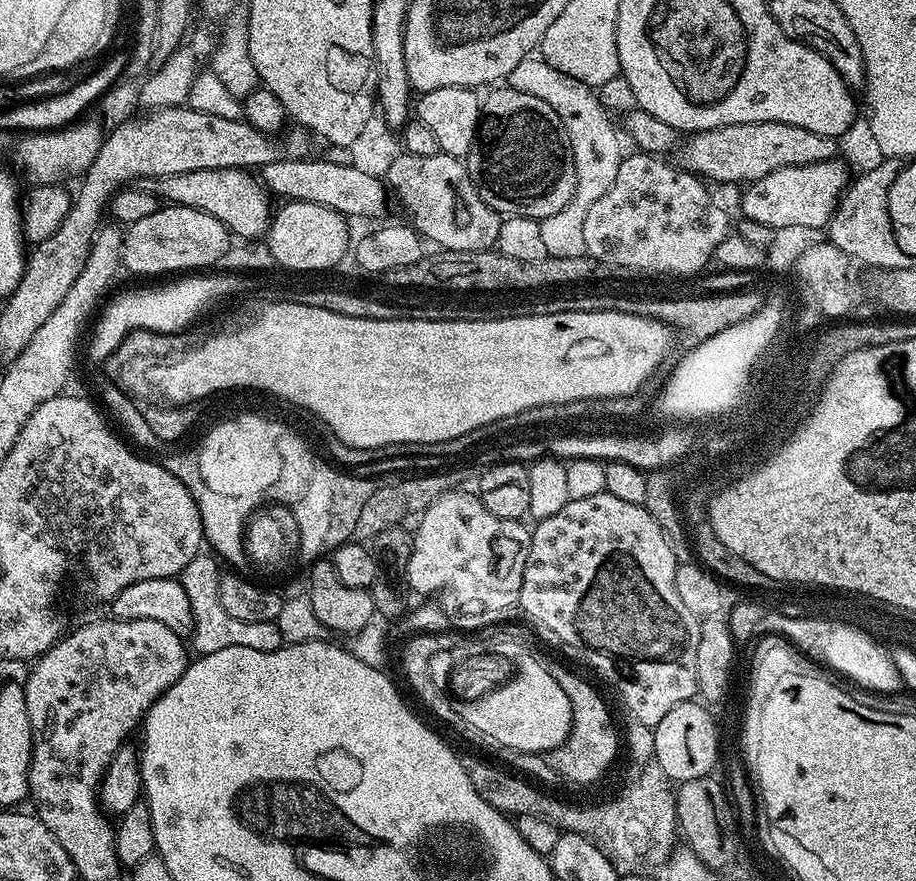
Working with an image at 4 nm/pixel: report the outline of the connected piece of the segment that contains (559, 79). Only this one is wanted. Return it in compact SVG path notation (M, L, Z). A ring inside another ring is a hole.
M531 56L518 62L508 75L506 84L509 88L542 98L561 119L562 126L566 129L571 152L574 154L575 194L562 210L541 221L542 239L549 256L574 258L585 255L583 223L586 222L586 215L591 206L613 186L624 157L614 126L597 97L599 95L592 88L560 70L555 70L541 57Z

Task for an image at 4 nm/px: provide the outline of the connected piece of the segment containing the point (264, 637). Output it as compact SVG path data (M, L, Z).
M201 554L196 556L186 570L182 570L178 577L182 590L186 590L186 598L190 598L190 610L194 610L194 626L190 644L197 653L214 654L214 650L226 650L226 646L250 646L250 650L278 650L284 644L282 634L273 621L266 622L241 622L226 614L222 607L220 597L221 565L211 555Z

